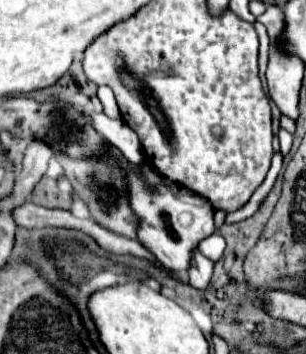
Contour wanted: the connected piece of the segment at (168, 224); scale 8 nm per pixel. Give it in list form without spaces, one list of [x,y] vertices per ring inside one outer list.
[[[143,164],[141,176],[131,174],[131,208],[139,216],[139,242],[157,256],[157,260],[173,272],[187,272],[197,244],[215,232],[213,206],[205,198],[197,198],[191,190],[163,180],[149,164]]]

